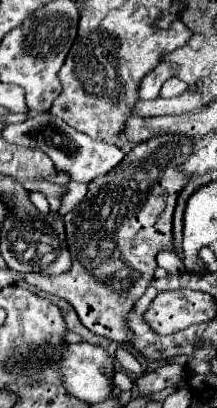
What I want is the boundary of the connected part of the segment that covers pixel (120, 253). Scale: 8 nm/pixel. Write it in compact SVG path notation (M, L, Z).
M168 134L168 138L150 138L148 142L136 144L136 148L132 148L114 170L88 182L88 194L84 202L80 202L80 206L76 206L62 218L66 226L68 248L72 254L72 270L60 276L26 274L24 280L36 286L38 290L44 290L70 302L80 322L90 332L126 344L128 330L124 330L124 318L154 278L156 254L162 250L174 252L172 214L176 208L178 194L188 184L184 182L184 178L180 178L180 174L176 174L176 162L180 162L180 158L188 154L188 150L192 150L188 138L176 138L176 134Z

